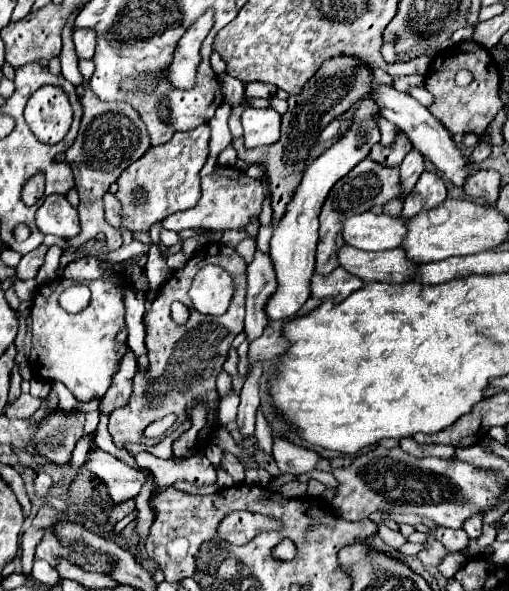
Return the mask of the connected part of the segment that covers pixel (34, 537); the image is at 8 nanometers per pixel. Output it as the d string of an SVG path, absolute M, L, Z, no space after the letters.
M30 526L24 534L22 534L22 574L30 574L32 570L32 560L34 560L34 552L36 552L36 546L38 542L42 540L42 534L44 534L44 528L36 528L36 526Z

